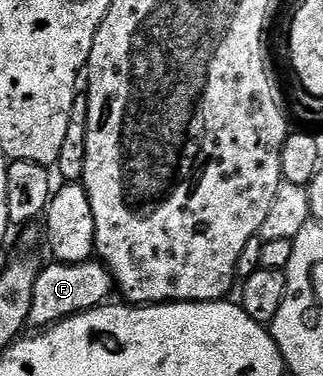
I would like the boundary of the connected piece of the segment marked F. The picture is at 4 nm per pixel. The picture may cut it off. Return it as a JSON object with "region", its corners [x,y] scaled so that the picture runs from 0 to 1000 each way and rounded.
{"region":[[[285,686],[248,702],[186,702],[158,697],[158,705],[124,710],[115,761],[102,766],[102,824],[96,827],[93,859],[111,862],[111,875],[142,878],[161,862],[207,848],[211,840],[232,840],[245,830],[269,830],[279,819],[303,819],[347,795],[359,774],[356,745],[331,705],[303,689]]]}

